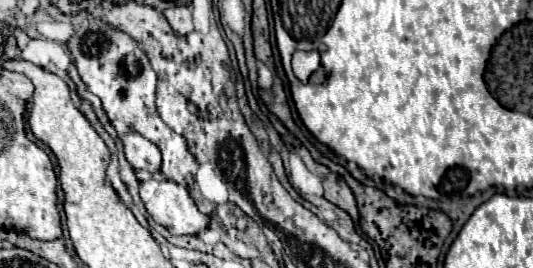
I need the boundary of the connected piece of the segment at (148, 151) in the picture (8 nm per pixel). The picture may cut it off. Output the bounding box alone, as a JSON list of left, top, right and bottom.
[120,132,162,174]

